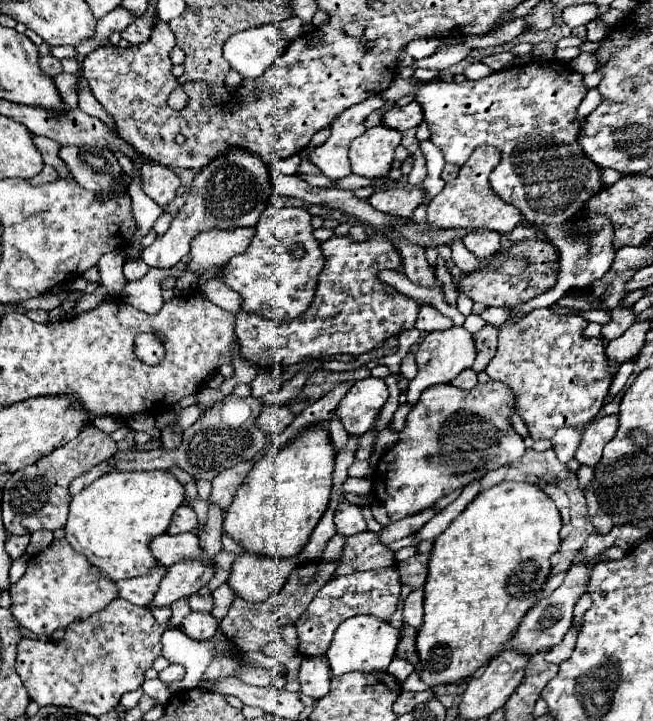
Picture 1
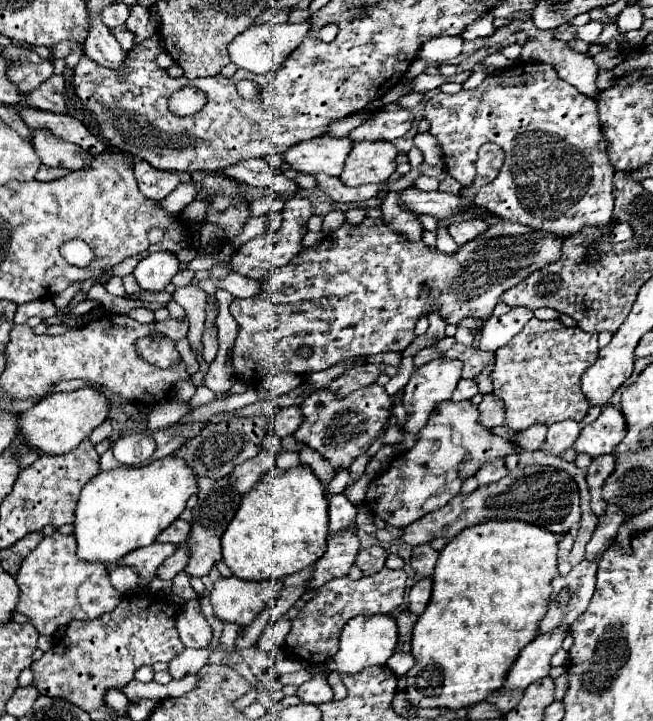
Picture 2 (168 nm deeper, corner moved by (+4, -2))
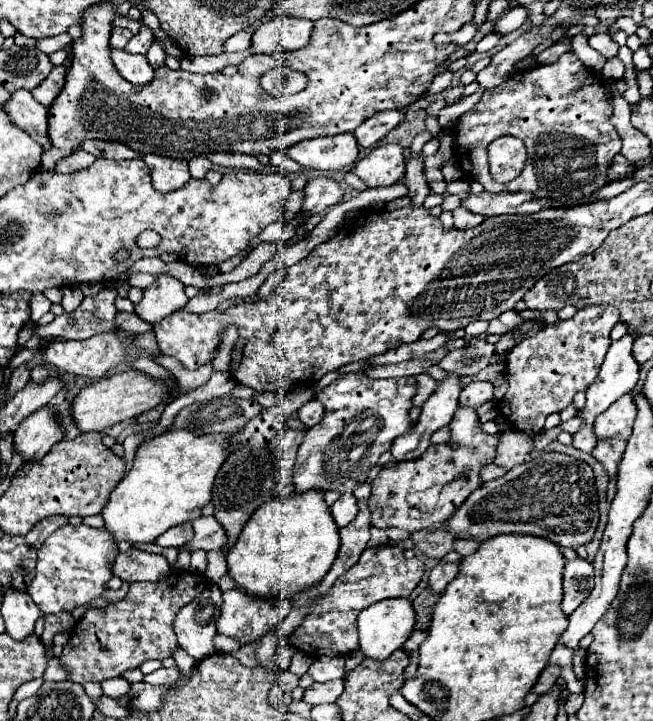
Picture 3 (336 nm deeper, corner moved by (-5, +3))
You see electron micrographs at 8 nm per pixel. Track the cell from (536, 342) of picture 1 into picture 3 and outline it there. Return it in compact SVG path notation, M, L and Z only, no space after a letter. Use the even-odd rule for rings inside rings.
M588 306L578 310L574 318L558 320L558 324L544 326L544 330L518 342L506 356L508 392L498 402L508 422L528 436L542 432L546 418L570 406L574 394L586 390L598 376L610 348L610 330L618 320L620 314L614 306Z

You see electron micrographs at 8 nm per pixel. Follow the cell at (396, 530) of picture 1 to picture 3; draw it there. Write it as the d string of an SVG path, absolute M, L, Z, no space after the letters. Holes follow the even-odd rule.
M542 452L530 462L514 466L502 478L484 482L446 524L452 526L452 534L456 534L456 538L472 538L476 542L486 542L500 534L530 534L546 538L562 548L586 546L592 542L598 528L598 490L594 482L592 468L586 462L558 452Z

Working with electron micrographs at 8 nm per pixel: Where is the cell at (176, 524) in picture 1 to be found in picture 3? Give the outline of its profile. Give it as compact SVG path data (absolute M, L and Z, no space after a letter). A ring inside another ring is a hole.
M180 524L180 526L174 526L174 528L166 530L164 534L160 534L156 538L156 544L164 546L164 548L180 548L180 546L188 544L192 540L192 536L194 536L192 524Z

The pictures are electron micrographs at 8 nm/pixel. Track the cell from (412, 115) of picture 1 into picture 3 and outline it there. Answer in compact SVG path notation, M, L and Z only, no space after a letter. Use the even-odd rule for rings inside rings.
M390 110L390 112L380 112L368 118L368 122L362 122L356 130L354 136L362 148L374 146L378 140L382 140L392 128L396 128L404 120L402 110Z

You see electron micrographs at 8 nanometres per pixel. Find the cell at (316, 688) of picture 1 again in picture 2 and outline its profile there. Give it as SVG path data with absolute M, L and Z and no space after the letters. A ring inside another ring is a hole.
M315 667L311 671L311 679L305 681L303 685L299 685L297 695L301 697L303 703L315 703L315 705L319 705L319 703L331 701L333 689L327 683L327 673L321 667Z

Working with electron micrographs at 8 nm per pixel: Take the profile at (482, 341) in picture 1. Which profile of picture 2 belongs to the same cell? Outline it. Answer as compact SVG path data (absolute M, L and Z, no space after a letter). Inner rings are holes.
M455 343L445 355L461 359L465 363L465 367L463 367L463 377L465 379L475 379L493 361L491 351L475 349L473 345L463 345L463 343Z

